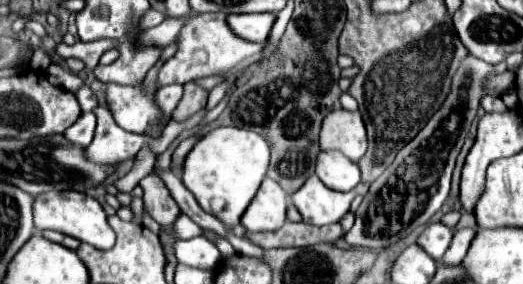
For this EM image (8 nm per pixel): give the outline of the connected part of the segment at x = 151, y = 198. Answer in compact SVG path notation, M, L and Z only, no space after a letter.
M150 173L140 181L140 187L144 189L144 197L142 197L144 211L156 223L160 223L160 227L174 223L174 219L180 215L180 209L178 209L176 201L170 197L162 179L158 175Z

